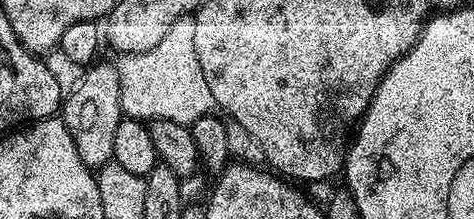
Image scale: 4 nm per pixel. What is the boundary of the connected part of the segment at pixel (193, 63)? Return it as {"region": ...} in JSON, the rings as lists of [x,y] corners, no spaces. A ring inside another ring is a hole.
{"region":[[[184,17],[170,28],[166,37],[157,46],[148,51],[133,52],[117,61],[120,82],[120,107],[123,115],[129,119],[153,121],[168,120],[191,126],[198,118],[209,115],[216,105],[216,99],[206,85],[202,75],[198,54],[194,47],[196,21],[193,17]]]}

